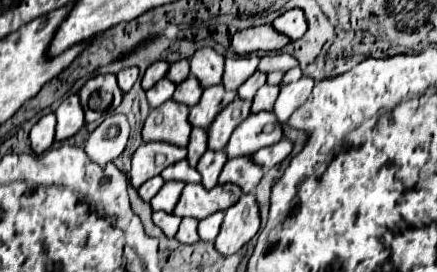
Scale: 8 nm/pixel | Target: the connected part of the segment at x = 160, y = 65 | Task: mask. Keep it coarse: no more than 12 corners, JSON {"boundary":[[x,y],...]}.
{"boundary":[[156,61],[144,73],[142,87],[148,91],[168,73],[168,63]]}

